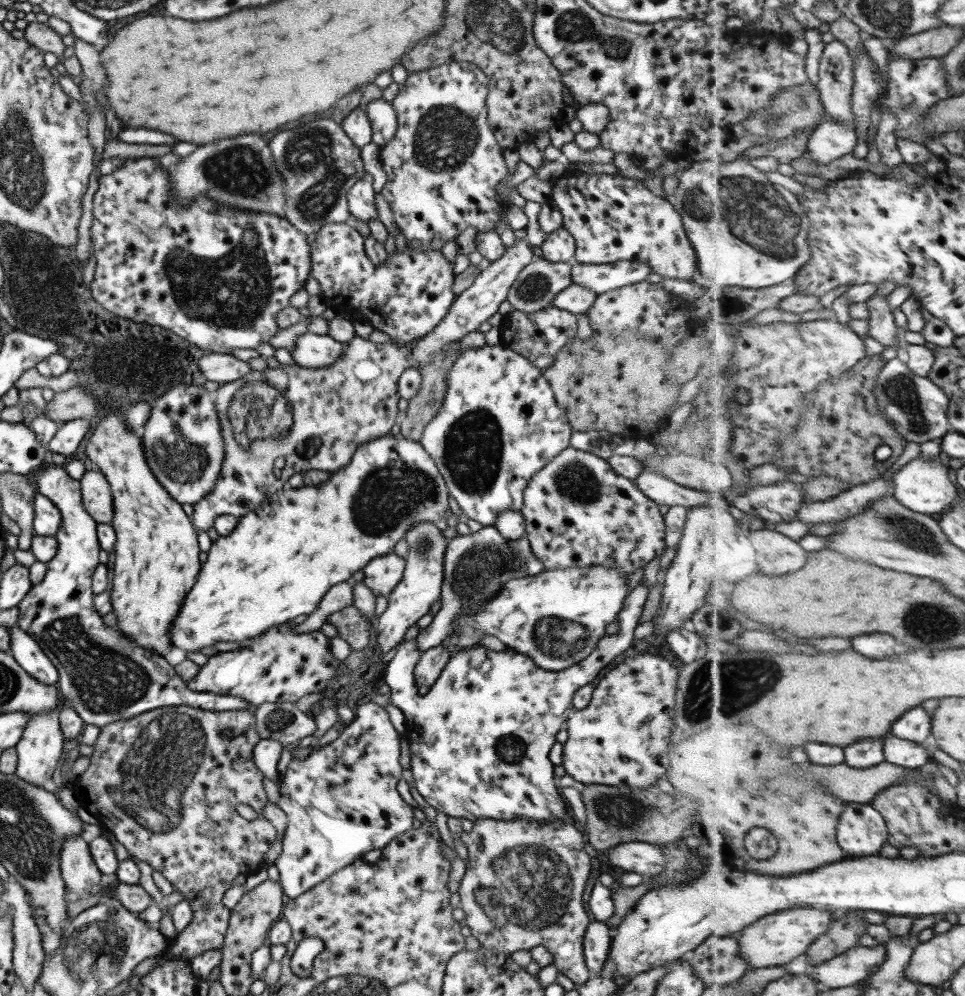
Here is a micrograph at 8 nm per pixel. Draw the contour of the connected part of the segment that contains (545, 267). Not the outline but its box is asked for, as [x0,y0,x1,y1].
[506,258,571,313]

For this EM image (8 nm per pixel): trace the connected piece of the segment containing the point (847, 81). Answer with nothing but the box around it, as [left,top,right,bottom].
[819,40,856,123]

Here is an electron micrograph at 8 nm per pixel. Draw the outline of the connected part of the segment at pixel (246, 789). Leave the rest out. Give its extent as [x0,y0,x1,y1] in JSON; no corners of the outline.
[67,705,277,959]

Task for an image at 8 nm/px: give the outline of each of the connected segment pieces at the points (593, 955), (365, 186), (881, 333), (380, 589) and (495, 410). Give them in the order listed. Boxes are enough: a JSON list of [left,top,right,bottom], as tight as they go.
[[582,921,611,976],[346,172,377,224],[866,295,900,348],[362,553,404,597],[418,345,574,526]]

